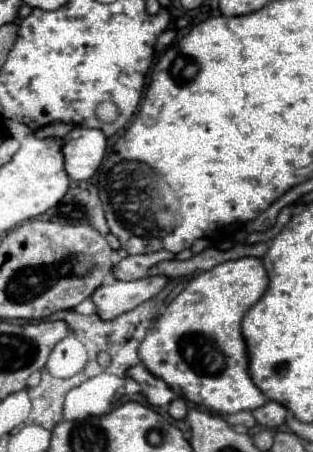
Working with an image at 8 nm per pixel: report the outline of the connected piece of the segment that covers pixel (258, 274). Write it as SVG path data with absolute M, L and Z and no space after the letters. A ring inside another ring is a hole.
M242 257L236 261L226 261L216 265L210 271L198 273L186 289L160 313L154 325L148 329L148 335L138 347L140 363L154 373L154 377L162 377L166 385L174 391L176 397L192 401L196 405L204 405L206 409L220 413L238 413L238 411L254 411L266 403L266 395L252 383L248 375L248 359L246 345L240 333L240 323L244 313L264 295L268 287L268 275L264 265L256 257Z

